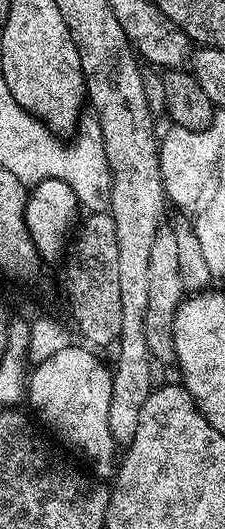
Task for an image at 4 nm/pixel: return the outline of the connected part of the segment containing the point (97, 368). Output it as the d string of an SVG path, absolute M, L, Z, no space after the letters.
M62 346L51 358L40 361L33 373L27 376L27 400L33 403L33 408L58 432L66 436L77 448L82 448L93 460L109 460L113 456L115 441L111 434L111 422L107 418L107 410L111 410L111 382L113 373L110 365L104 364L88 347L69 348Z

